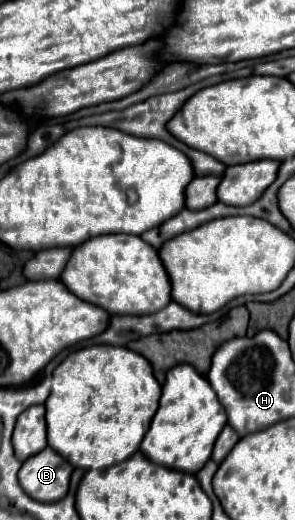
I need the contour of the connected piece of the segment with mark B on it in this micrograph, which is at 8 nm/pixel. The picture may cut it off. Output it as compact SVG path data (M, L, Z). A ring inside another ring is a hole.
M44 448L22 464L18 480L28 496L40 502L56 502L66 496L72 470L74 468L58 452Z

